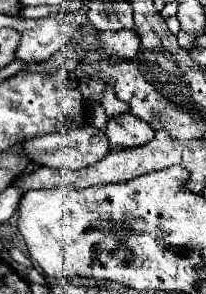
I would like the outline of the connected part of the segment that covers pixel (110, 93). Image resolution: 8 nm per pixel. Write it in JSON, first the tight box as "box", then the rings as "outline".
{"box":[102,85,128,117],"outline":[[[108,85],[108,87],[106,87],[106,91],[104,91],[104,99],[102,99],[102,103],[104,103],[104,109],[106,109],[106,115],[108,115],[108,117],[122,115],[124,111],[128,111],[128,105],[116,99],[114,89],[112,89],[110,85]]]}

